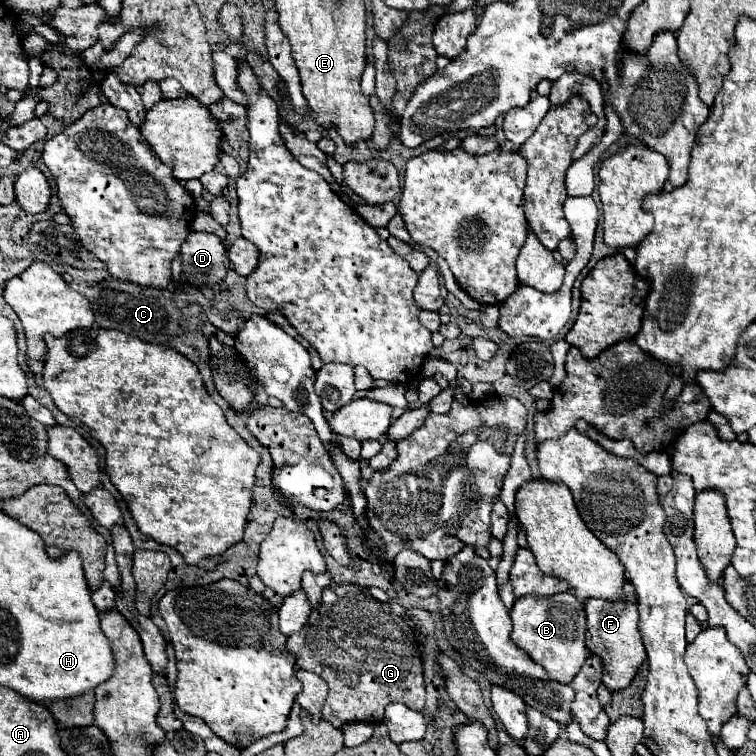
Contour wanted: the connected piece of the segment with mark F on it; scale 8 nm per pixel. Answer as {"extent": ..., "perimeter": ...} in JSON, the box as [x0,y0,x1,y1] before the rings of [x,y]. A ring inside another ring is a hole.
{"extent":[586,584,646,690],"perimeter":[[[626,584],[626,600],[624,602],[604,602],[604,600],[588,600],[586,602],[586,644],[588,650],[598,654],[604,662],[604,678],[602,682],[606,684],[606,688],[614,690],[622,690],[626,688],[632,678],[636,676],[640,664],[644,662],[646,654],[644,654],[644,644],[640,638],[640,630],[638,630],[638,610],[636,610],[636,594],[634,594],[634,586]]]}

